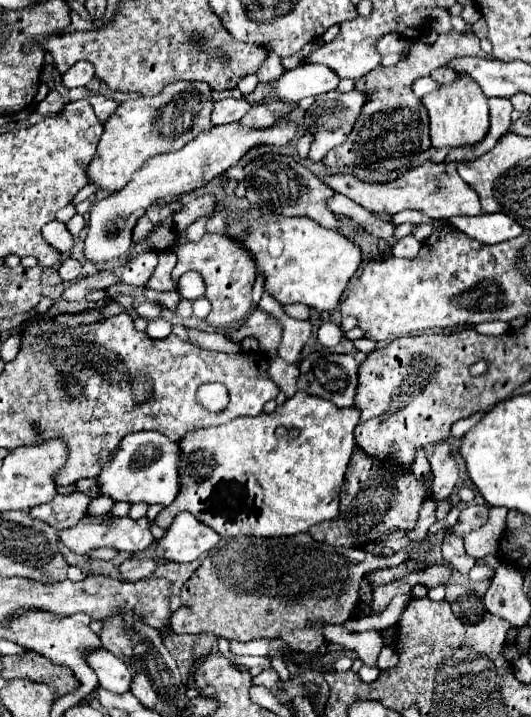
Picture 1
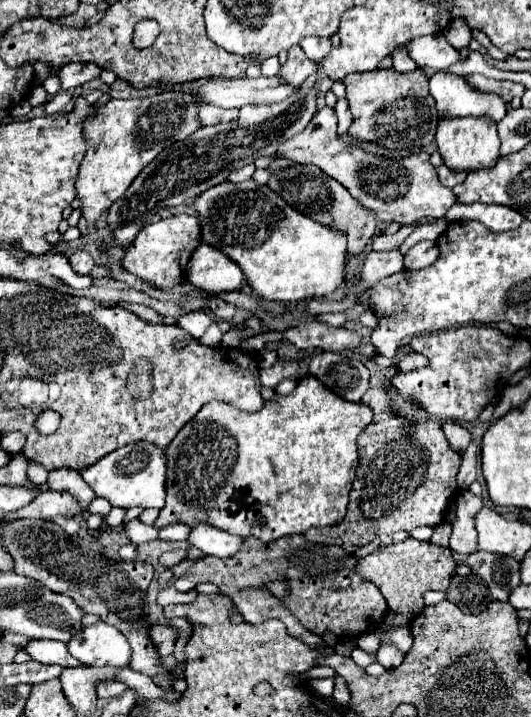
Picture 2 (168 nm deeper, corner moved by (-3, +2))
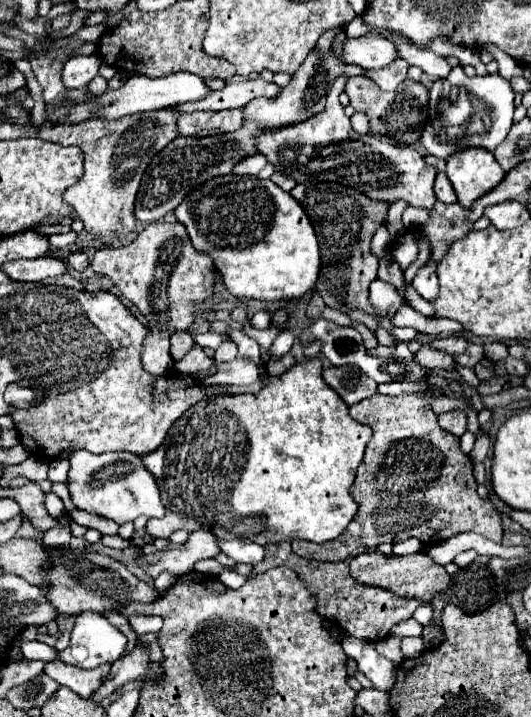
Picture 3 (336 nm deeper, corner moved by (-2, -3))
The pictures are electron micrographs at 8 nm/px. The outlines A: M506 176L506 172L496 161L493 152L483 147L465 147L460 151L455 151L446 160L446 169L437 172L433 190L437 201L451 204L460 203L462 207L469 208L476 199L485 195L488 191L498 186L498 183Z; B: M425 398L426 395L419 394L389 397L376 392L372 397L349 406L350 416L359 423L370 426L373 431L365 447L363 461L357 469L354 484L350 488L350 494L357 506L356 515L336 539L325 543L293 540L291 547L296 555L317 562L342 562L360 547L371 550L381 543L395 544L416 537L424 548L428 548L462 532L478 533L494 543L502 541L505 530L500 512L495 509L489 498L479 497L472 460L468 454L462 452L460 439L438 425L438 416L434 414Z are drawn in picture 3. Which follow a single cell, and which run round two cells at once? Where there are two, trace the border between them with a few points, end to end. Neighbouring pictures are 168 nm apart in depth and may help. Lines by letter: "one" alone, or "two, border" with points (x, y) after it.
A: two, border (445, 171), (451, 186), (457, 201)
B: one

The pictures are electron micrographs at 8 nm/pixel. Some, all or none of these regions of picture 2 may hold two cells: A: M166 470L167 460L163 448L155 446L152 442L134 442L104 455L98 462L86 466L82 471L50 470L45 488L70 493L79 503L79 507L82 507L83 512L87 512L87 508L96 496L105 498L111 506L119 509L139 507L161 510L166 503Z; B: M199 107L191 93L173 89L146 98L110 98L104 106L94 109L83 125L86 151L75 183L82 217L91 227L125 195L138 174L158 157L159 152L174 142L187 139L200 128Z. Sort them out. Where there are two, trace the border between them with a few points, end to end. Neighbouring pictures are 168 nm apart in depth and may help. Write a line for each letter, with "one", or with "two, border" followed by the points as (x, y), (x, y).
A: two, border (80, 471), (80, 476), (91, 488), (95, 497)
B: one

